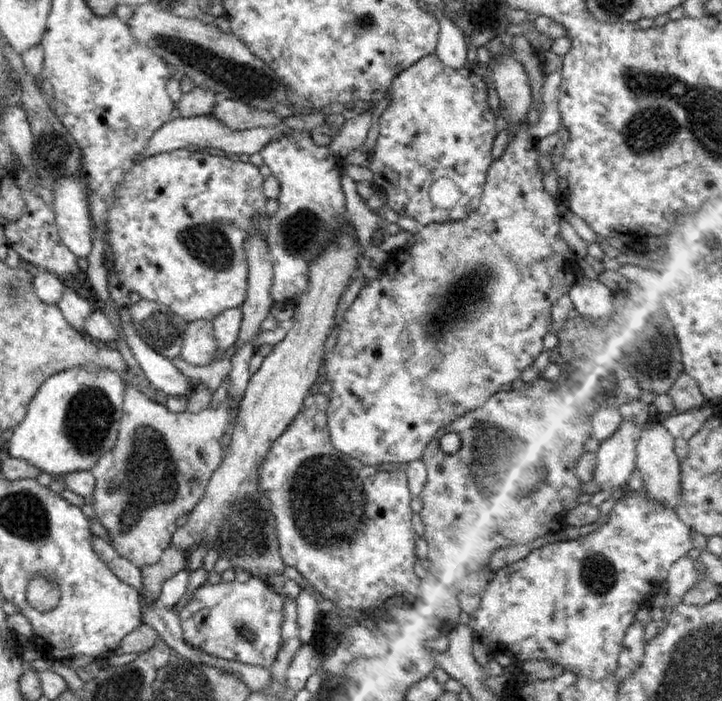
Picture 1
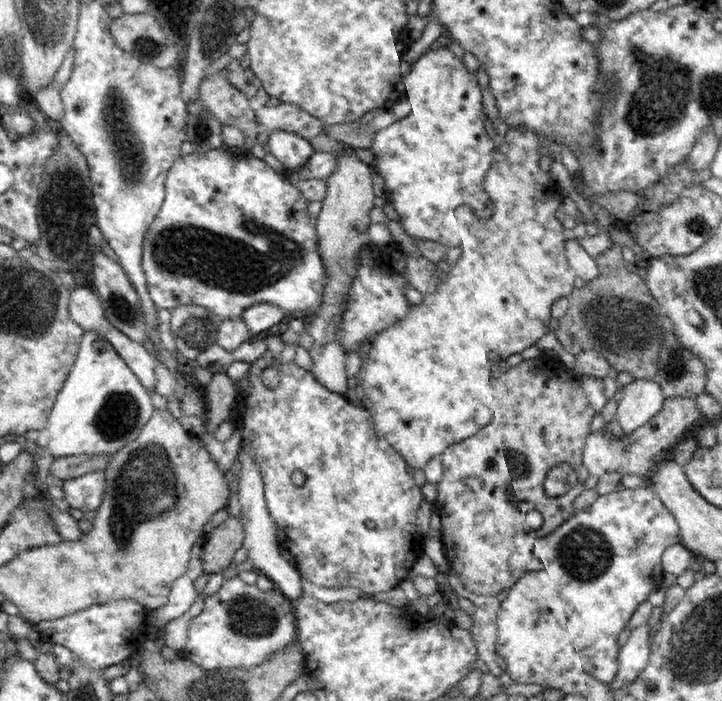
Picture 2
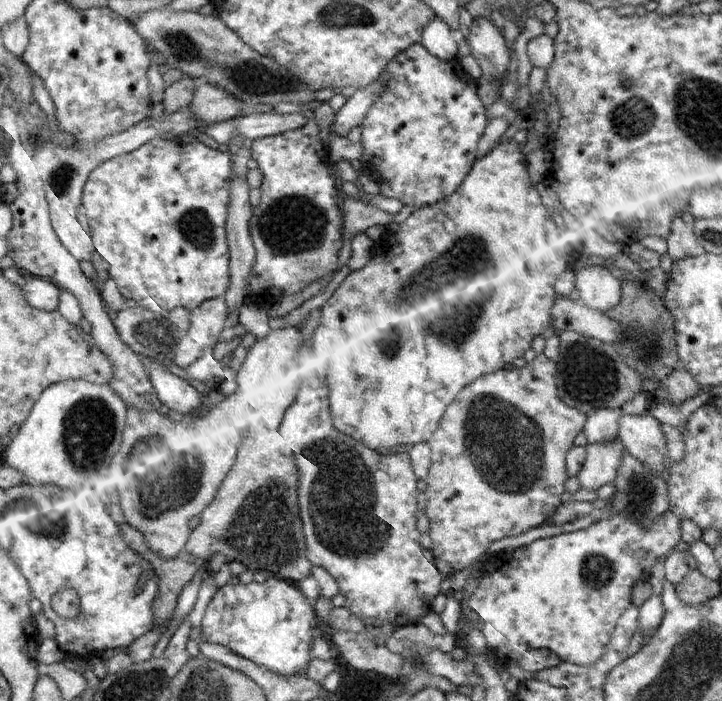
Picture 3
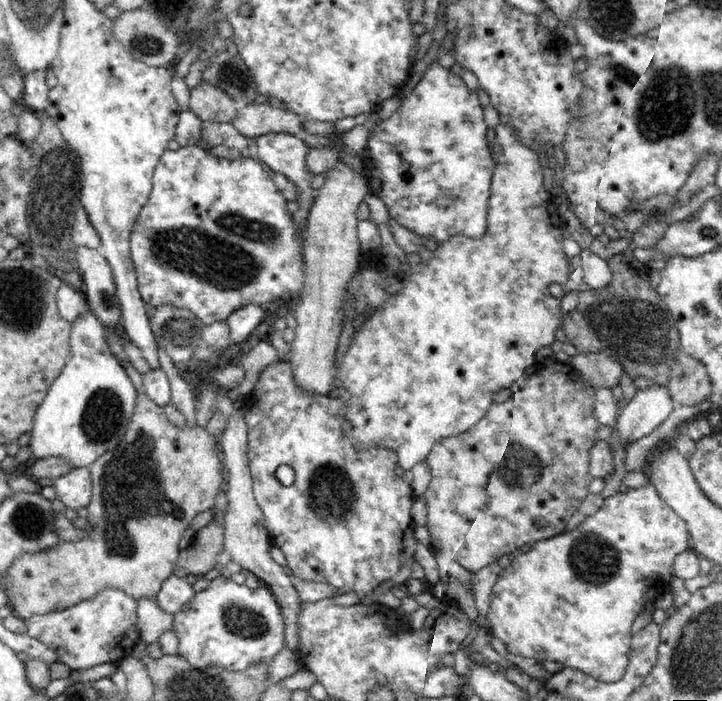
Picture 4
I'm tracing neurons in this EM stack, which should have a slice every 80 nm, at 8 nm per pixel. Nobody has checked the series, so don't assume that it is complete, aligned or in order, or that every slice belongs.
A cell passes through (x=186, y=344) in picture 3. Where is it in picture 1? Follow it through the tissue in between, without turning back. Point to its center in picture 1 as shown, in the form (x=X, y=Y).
(x=199, y=346)

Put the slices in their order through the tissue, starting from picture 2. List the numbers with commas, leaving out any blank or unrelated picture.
2, 4, 1, 3

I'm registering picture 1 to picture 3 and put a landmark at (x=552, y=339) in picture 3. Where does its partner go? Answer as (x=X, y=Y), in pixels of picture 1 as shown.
(x=548, y=359)

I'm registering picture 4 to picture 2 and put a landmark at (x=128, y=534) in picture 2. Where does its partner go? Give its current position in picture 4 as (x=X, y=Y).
(x=120, y=531)

